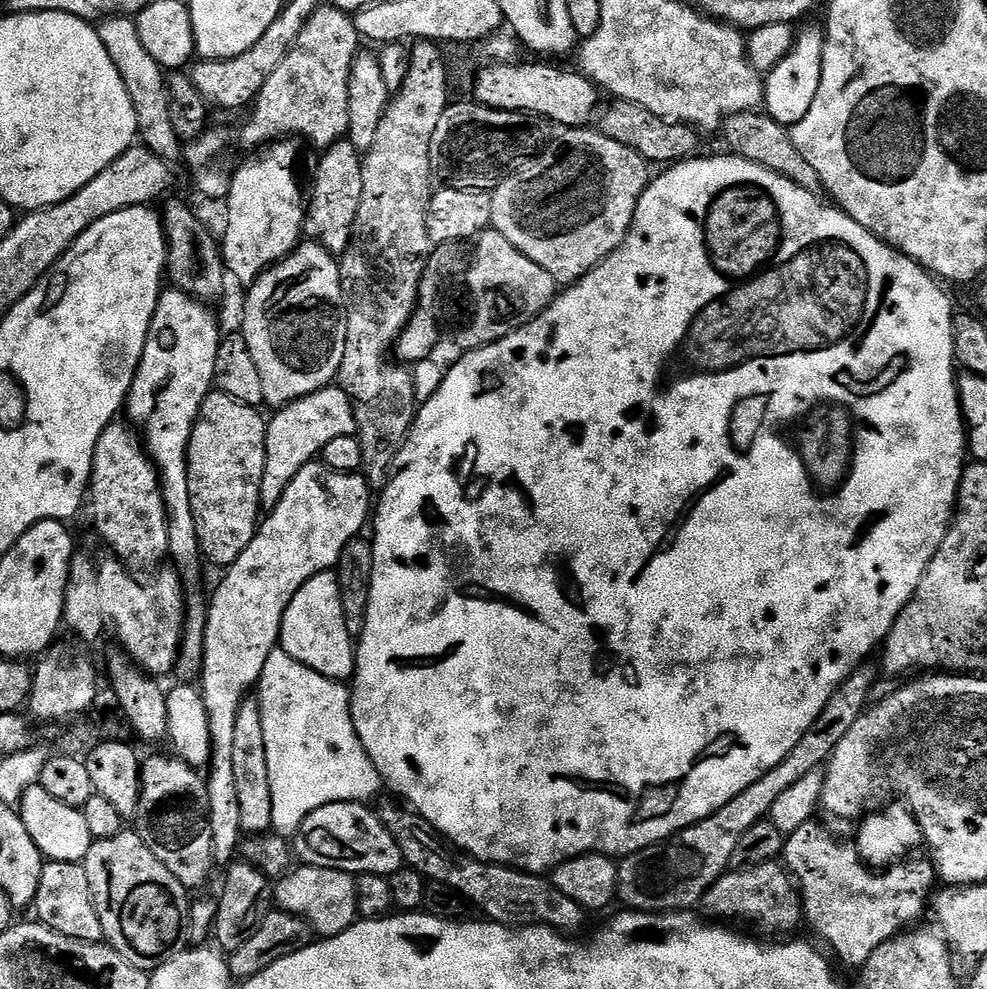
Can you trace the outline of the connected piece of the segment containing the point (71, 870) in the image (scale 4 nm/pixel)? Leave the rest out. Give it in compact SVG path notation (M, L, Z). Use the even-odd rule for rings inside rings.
M66 861L45 863L42 870L42 882L38 882L34 911L36 911L35 919L39 923L70 938L78 938L82 942L104 940L102 922L98 918L98 910L90 894L90 878L86 878L83 863L69 864Z

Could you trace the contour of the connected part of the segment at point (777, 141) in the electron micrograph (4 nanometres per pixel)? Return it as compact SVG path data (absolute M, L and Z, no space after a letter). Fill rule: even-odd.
M761 111L739 112L736 115L730 115L724 118L722 122L722 133L730 146L729 151L733 155L739 155L760 164L763 168L770 169L774 173L802 186L807 192L813 194L819 193L823 184L818 178L818 172L814 166L807 162L806 158L799 153L798 148L794 146L789 129L767 113Z

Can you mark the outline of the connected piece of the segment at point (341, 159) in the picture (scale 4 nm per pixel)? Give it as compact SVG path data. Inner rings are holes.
M347 138L323 149L320 161L316 164L316 177L312 180L312 196L307 197L304 213L303 235L311 243L322 246L333 254L343 254L348 249L348 243L354 230L354 222L358 218L358 206L362 206L362 154Z

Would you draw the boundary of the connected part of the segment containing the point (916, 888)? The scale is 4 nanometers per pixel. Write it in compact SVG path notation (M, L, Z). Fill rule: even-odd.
M816 823L803 824L798 826L798 830L787 833L782 863L792 873L792 879L800 889L802 916L806 924L816 931L815 939L825 940L832 947L831 955L837 961L840 959L846 967L860 970L870 958L870 954L874 954L874 950L882 946L882 942L899 936L909 926L915 925L912 923L926 912L930 897L938 884L936 866L928 858L909 858L887 870L873 870L861 860L855 843L843 844L842 841L835 840L830 829Z

